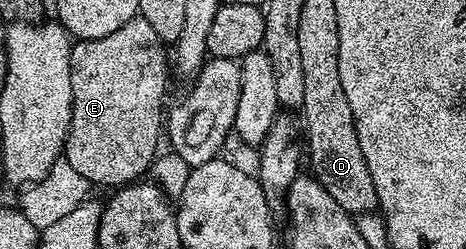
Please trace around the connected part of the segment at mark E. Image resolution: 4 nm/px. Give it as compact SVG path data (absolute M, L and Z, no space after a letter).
M137 16L134 20L124 23L120 31L112 31L112 35L104 35L104 39L92 39L91 41L78 41L70 51L70 74L72 75L72 119L66 136L66 147L64 159L72 163L79 175L90 181L91 186L110 185L109 187L121 187L134 182L143 176L142 173L151 168L154 164L158 149L158 136L161 138L164 133L164 105L162 100L166 97L166 67L168 71L168 53L165 53L164 42L152 31L152 26L142 17Z

